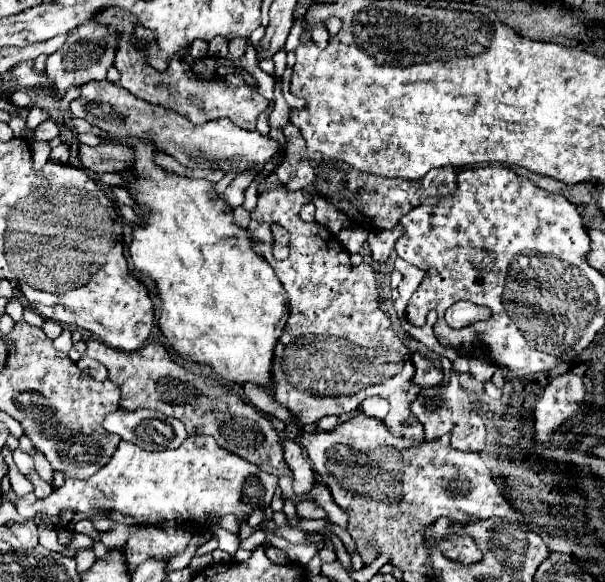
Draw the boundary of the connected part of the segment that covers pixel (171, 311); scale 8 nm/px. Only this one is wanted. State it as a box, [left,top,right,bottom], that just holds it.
[121,144,289,386]

